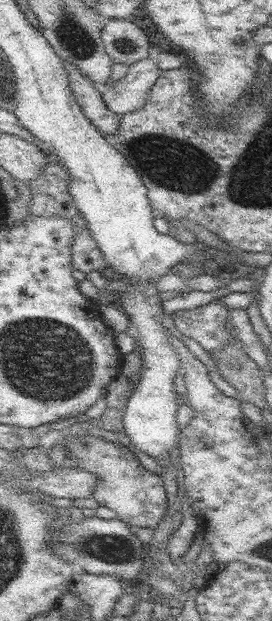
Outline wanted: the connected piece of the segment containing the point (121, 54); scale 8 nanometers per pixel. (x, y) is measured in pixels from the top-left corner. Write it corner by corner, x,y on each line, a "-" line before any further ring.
109,18
107,20
107,27
103,30
103,39
107,44
107,53
116,64
126,64
131,67
150,56
152,46
150,46
148,34
138,24
134,23
134,19

